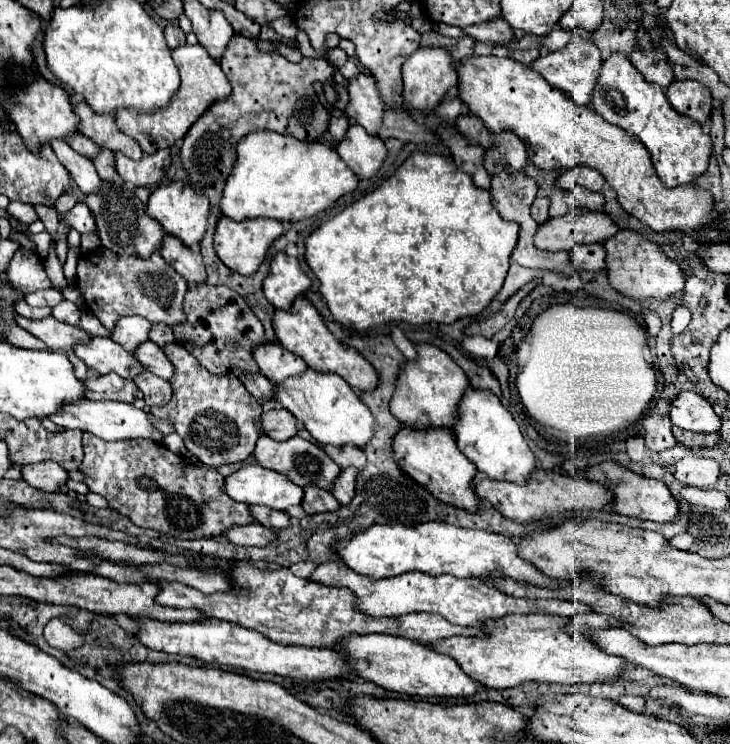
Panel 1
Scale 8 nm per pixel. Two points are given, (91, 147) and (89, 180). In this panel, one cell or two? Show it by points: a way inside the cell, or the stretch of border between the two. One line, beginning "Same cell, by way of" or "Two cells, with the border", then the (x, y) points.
Two cells, with the border (66, 141), (73, 150), (91, 159)

